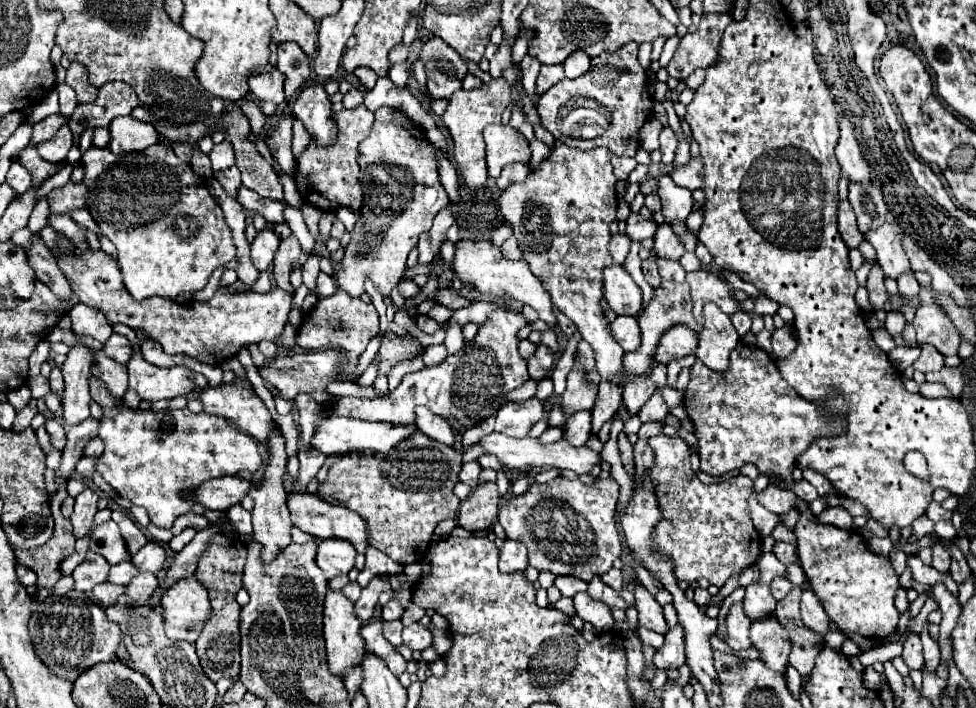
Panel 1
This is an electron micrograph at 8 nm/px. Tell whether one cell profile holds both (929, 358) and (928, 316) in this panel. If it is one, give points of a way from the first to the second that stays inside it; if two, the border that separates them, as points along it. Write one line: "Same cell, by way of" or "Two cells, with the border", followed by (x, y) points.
Two cells, with the border (919, 345), (930, 344), (931, 346), (934, 346), (943, 356), (945, 356)

